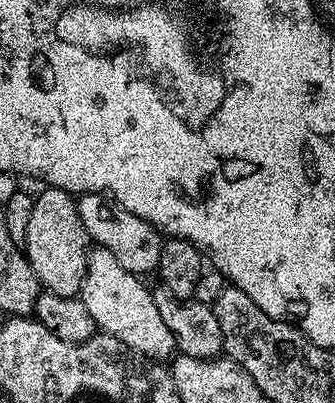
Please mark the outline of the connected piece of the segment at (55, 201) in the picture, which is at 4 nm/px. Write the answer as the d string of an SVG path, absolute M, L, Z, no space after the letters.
M46 186L45 191L37 193L33 200L31 218L27 220L27 237L23 250L29 259L31 269L35 269L35 277L40 281L44 290L68 299L80 296L81 286L85 280L85 270L89 264L91 240L83 225L83 217L79 217L77 199L58 187Z

